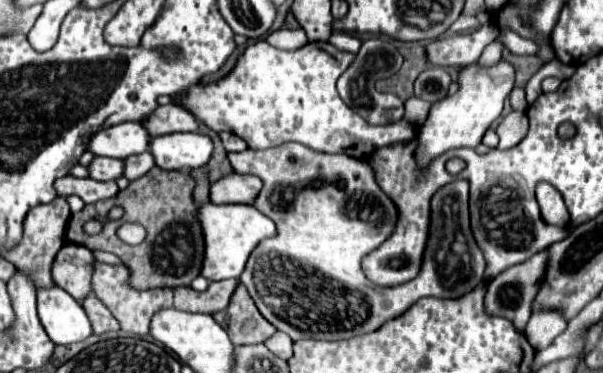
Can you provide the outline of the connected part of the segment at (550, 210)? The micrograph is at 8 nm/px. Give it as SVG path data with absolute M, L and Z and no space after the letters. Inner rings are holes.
M546 181L536 185L536 199L546 223L566 227L568 225L568 209L562 201L562 195Z

